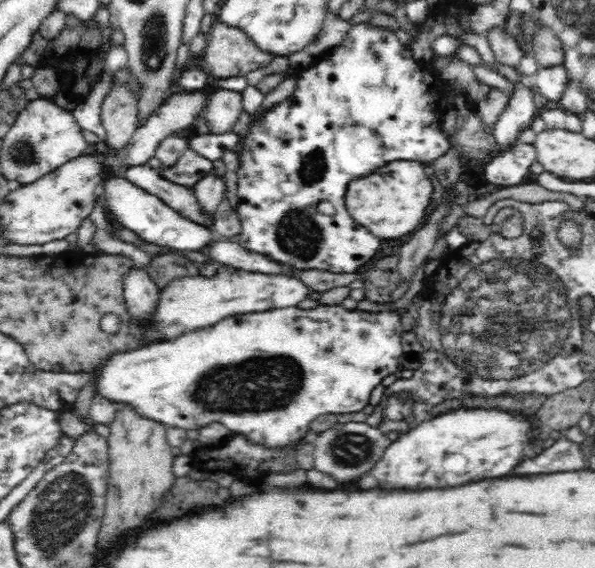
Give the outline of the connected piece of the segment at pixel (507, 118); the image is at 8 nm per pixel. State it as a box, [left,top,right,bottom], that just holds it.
[491,82,535,149]

